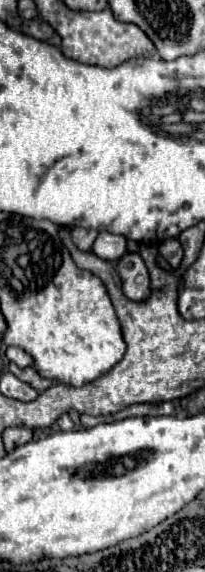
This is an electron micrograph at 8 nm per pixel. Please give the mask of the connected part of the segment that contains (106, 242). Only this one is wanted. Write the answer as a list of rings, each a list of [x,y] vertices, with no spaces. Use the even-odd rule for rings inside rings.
[[[99,232],[93,252],[103,260],[119,260],[127,252],[127,240],[125,236],[117,236],[111,232]]]

